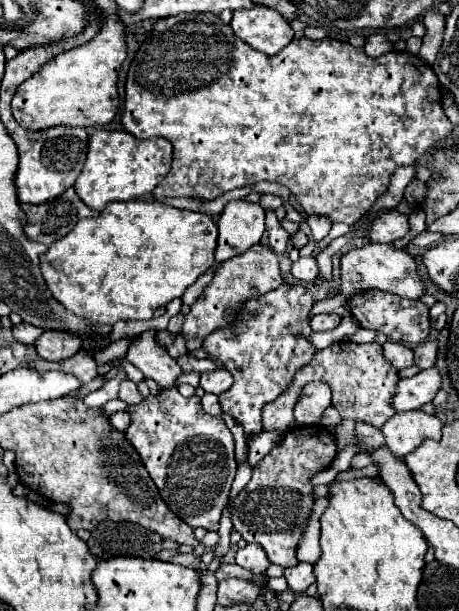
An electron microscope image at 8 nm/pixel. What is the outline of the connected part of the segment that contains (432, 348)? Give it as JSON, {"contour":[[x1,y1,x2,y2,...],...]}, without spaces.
{"contour":[[423,341,415,347,415,365,419,369,433,367,437,355,437,341]]}

